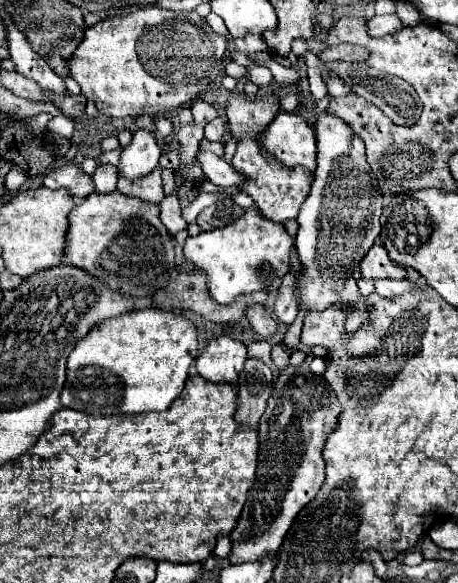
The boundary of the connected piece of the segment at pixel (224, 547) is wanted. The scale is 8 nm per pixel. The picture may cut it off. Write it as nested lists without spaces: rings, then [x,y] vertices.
[[[221,537],[221,539],[217,541],[217,545],[215,545],[213,557],[215,557],[215,559],[225,559],[225,557],[229,555],[229,551],[231,551],[231,541],[229,541],[229,537]]]

